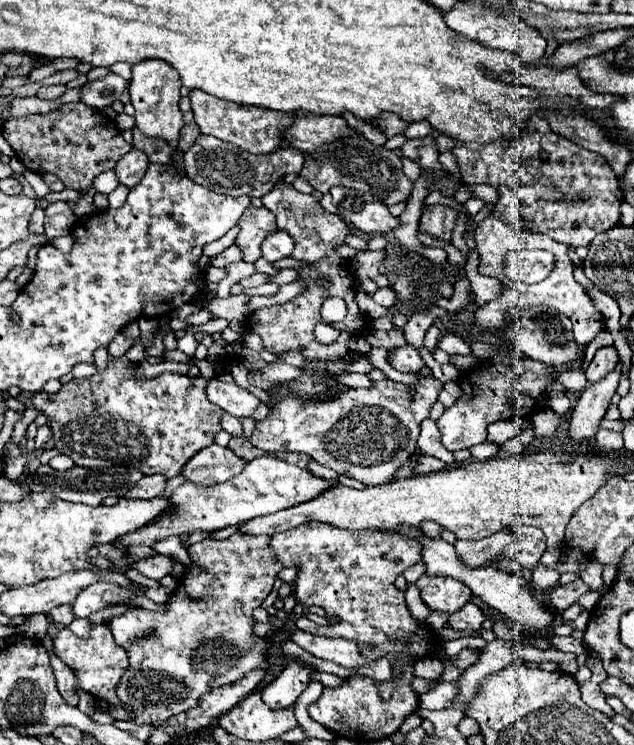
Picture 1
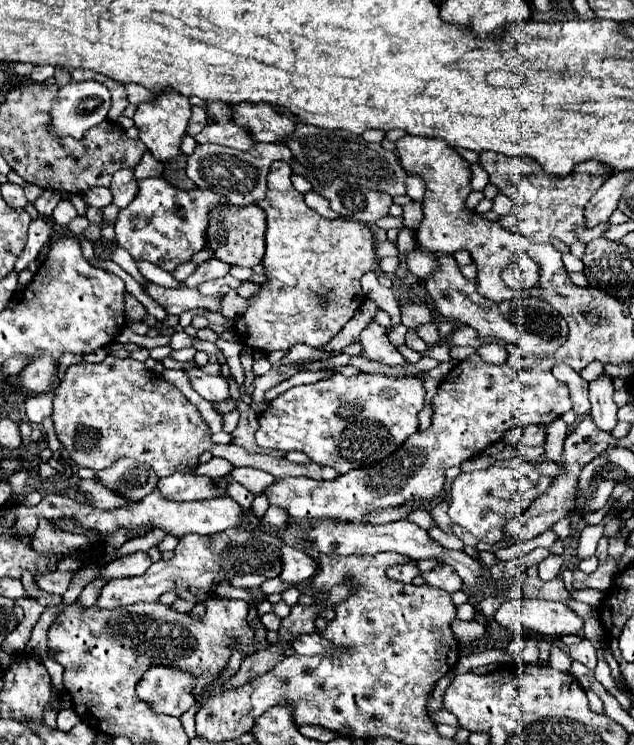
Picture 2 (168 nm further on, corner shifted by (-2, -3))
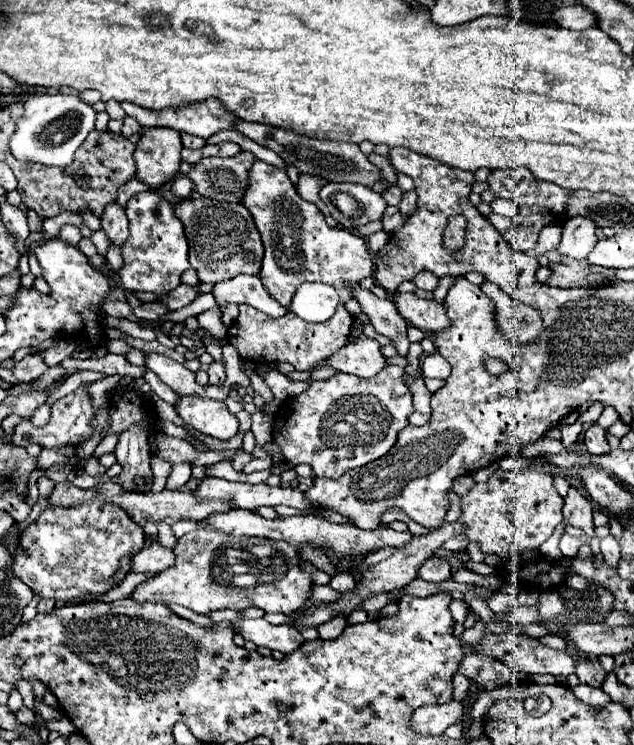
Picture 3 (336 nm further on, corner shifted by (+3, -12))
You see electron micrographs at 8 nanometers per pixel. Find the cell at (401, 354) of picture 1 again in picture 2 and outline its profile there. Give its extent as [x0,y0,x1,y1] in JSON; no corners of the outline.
[361,321,407,367]

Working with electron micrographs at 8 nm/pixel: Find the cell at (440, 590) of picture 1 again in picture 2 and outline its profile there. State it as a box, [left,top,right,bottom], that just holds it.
[421,565,463,593]

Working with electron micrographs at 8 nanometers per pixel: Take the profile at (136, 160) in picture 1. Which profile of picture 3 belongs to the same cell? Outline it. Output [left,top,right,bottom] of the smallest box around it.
[102,202,128,248]

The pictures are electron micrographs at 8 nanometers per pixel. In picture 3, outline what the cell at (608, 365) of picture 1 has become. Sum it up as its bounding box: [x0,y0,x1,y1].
[584,424,610,456]

